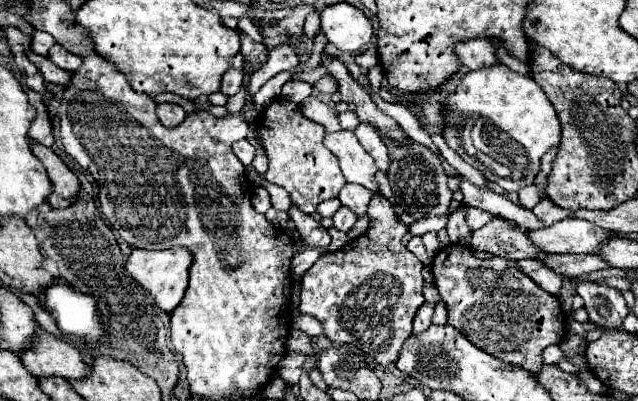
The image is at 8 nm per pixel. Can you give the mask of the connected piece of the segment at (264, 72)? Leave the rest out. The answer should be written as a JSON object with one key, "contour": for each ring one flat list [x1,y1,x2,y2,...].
{"contour":[[289,45,275,47,275,51,269,49,267,61,257,71,253,71,253,75,249,75,249,95,255,95,259,91,259,87,267,79,271,79,273,75,277,75,279,71,285,71,285,69,295,67,297,63,299,63,297,53,293,49,289,49]]}

